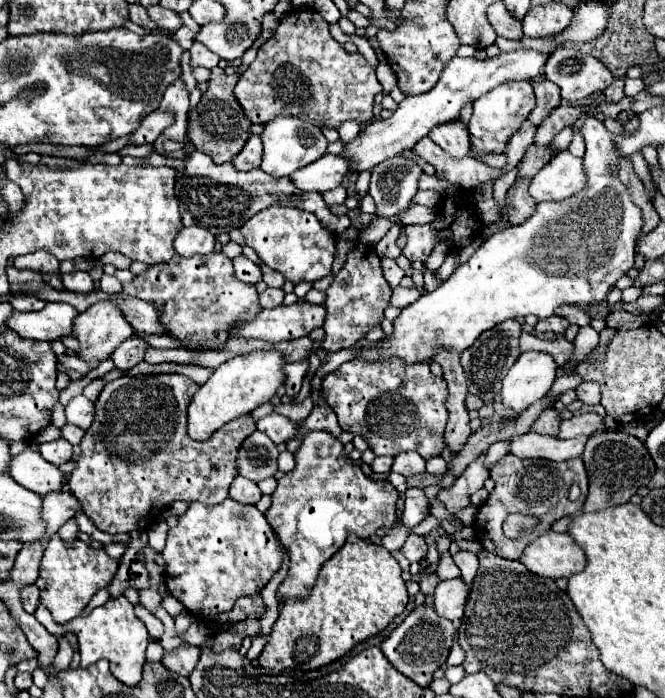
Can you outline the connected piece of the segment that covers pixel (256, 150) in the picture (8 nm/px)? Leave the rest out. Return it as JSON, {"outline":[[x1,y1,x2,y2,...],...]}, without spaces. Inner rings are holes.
{"outline":[[250,136,244,148,240,150,240,154,232,158,232,166,242,172,254,170,260,166,260,156,262,156,262,140,260,136]]}

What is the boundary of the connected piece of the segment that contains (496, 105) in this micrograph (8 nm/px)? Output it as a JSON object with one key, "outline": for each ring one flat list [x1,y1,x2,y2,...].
{"outline":[[528,80,522,82,504,82,496,86,492,92,486,92,474,102,474,114,468,122,470,130,470,144,476,150,478,156,484,154,504,154,506,144,512,138,514,132,520,130,524,120,530,116,530,112,536,108,534,100,534,90]]}

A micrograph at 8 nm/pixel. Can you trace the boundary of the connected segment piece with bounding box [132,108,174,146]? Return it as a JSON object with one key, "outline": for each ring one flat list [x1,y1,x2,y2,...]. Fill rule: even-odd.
{"outline":[[158,108,158,110,154,110,152,114,148,114,142,120,140,128,132,134,132,140,134,140,136,146,140,146,140,144,152,144,164,132,164,128,168,128,172,124,174,124,174,114]]}

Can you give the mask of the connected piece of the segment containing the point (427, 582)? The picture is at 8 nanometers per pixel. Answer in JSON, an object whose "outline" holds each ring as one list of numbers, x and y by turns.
{"outline":[[430,572,430,574,422,576,422,580,420,580,420,592,422,592,424,596,432,596,438,582,440,582,440,578,438,578,436,572]]}

